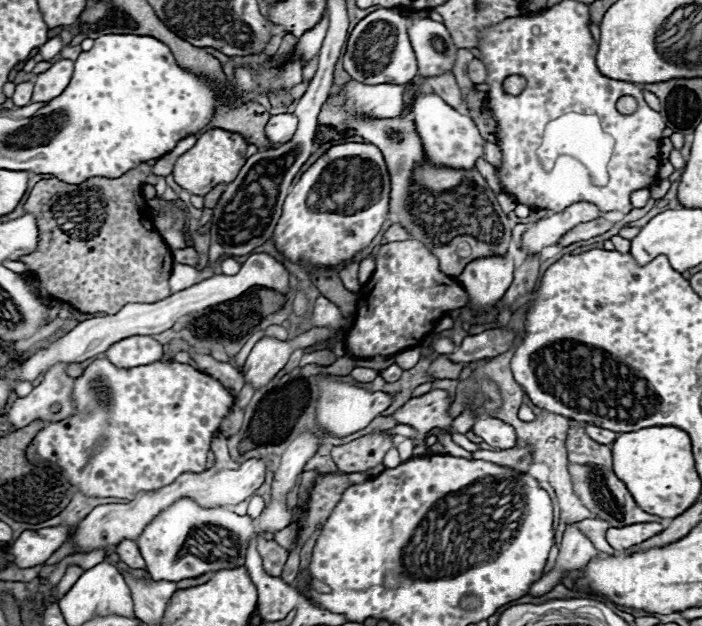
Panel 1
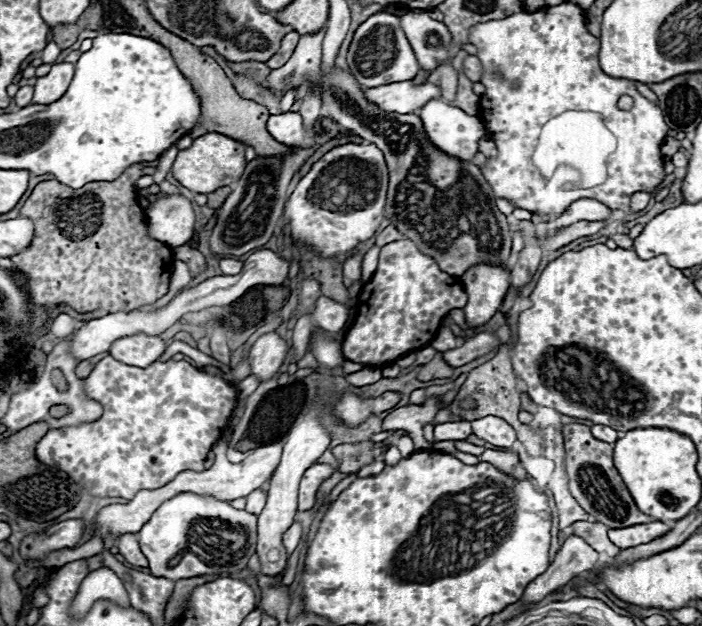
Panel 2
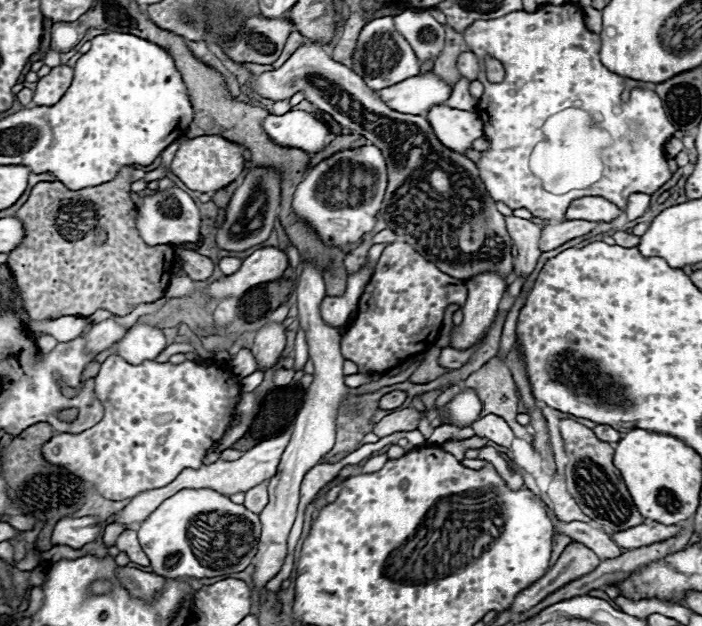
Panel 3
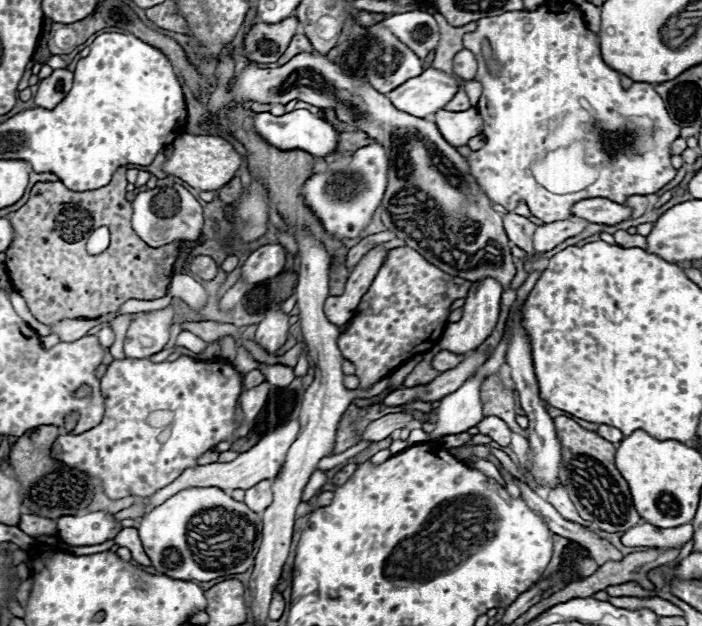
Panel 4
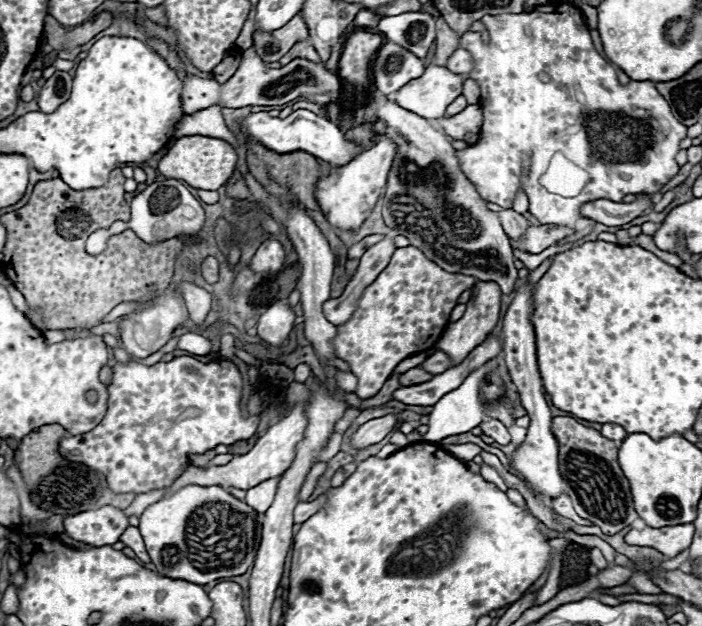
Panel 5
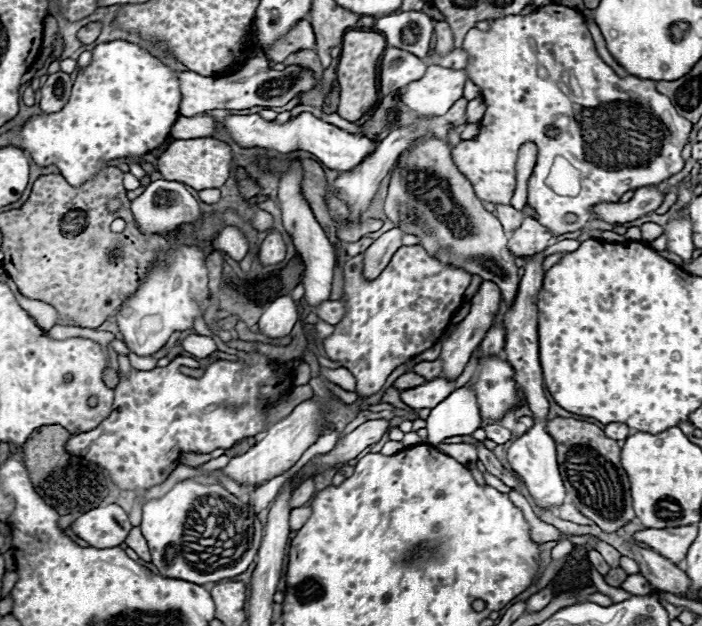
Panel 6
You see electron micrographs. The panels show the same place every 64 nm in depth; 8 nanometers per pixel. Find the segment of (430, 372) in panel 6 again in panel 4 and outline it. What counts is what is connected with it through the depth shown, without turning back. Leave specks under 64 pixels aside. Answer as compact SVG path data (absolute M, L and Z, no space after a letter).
M440 350L434 358L432 358L432 368L438 372L446 372L446 368L454 368L454 364L460 364L464 360L464 356L452 354L448 350Z

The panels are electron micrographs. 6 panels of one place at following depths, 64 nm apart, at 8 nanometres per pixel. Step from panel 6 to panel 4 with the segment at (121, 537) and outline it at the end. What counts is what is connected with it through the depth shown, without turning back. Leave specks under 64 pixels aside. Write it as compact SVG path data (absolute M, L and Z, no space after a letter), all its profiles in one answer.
M98 510L82 516L62 516L58 518L58 538L70 546L94 546L108 540L122 530L120 520L114 514Z

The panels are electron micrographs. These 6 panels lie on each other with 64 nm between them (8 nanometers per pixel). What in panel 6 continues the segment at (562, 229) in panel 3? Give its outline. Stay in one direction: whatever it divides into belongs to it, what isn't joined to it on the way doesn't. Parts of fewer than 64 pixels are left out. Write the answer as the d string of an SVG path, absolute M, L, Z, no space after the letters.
M526 216L520 228L516 228L508 240L508 248L514 256L532 256L534 252L542 252L554 242L554 236L538 224L534 218Z

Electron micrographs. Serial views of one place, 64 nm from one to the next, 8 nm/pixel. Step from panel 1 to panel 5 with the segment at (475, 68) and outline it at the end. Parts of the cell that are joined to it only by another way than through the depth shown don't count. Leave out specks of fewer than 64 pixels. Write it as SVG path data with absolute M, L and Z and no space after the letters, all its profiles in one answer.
M458 48L458 50L448 58L448 64L446 64L446 68L450 68L452 72L458 72L458 74L470 72L472 66L474 66L474 62L472 62L470 52L466 52L466 50L462 50L462 48Z

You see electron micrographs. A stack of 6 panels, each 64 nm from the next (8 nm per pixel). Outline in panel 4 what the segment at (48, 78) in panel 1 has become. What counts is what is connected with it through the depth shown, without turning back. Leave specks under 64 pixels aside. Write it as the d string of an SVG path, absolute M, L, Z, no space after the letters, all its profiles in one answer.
M54 70L50 78L44 78L38 86L34 102L38 108L52 110L56 108L72 88L72 72L70 70Z

